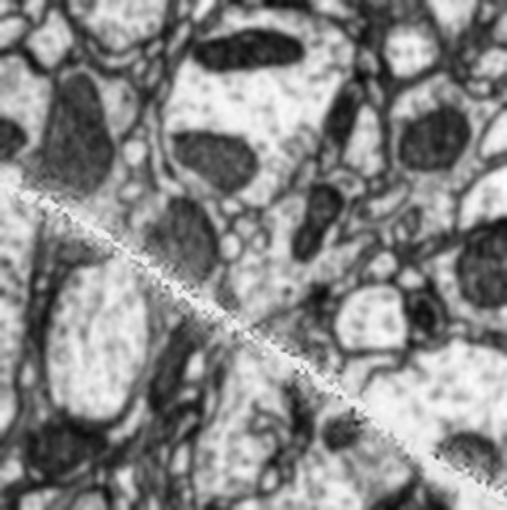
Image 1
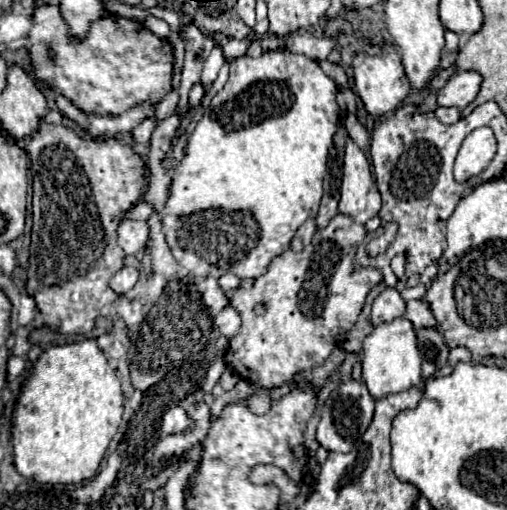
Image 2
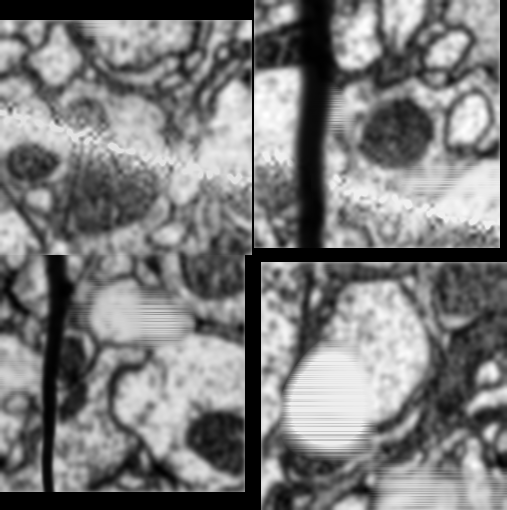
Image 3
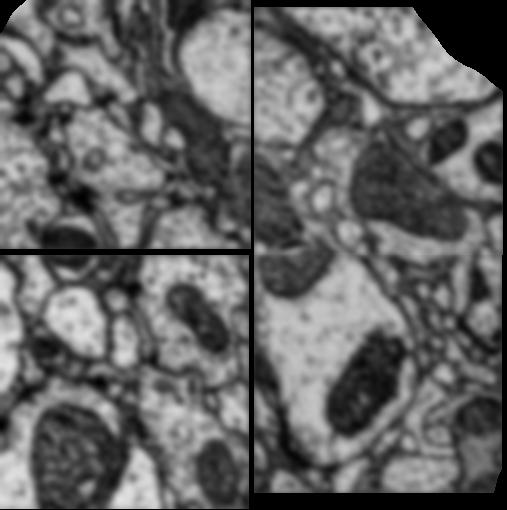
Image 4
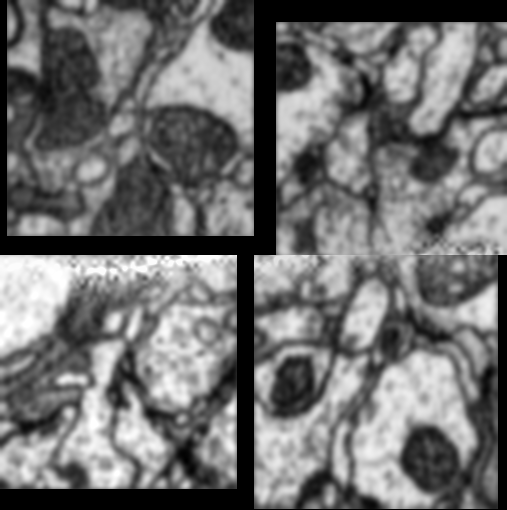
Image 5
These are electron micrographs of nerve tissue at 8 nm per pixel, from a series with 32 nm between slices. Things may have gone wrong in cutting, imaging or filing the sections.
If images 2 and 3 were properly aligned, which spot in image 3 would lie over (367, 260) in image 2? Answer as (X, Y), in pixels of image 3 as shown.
(353, 220)

